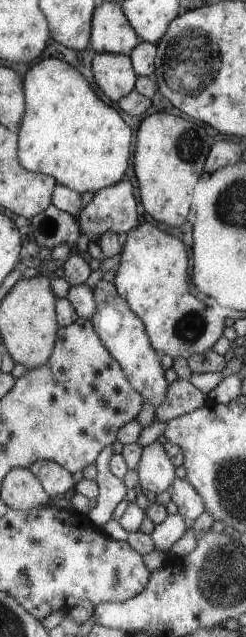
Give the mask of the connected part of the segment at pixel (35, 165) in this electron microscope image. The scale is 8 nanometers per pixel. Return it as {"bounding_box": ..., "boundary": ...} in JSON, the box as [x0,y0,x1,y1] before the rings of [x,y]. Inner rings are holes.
{"bounding_box":[18,58,133,195],"boundary":[[[47,58],[31,66],[22,82],[26,92],[26,112],[18,133],[19,161],[22,168],[35,174],[53,176],[60,185],[81,195],[85,192],[95,194],[103,188],[119,184],[125,170],[129,168],[133,134],[123,118],[117,114],[117,110],[95,96],[83,74],[59,58]]]}

